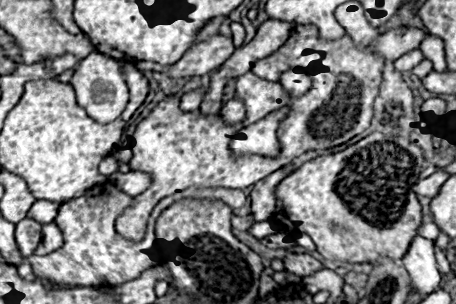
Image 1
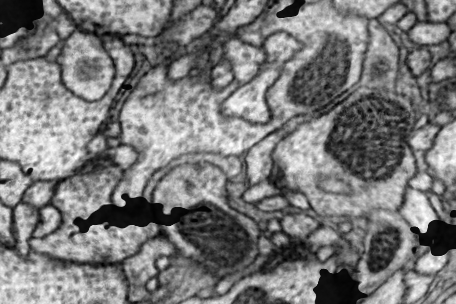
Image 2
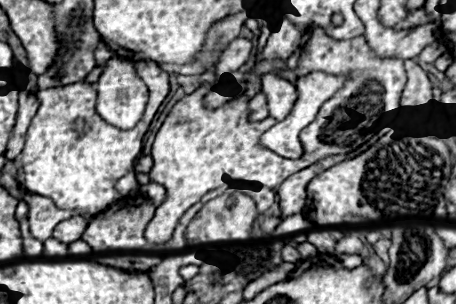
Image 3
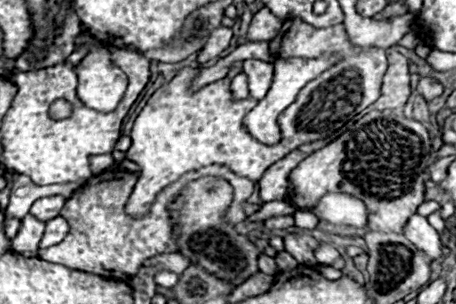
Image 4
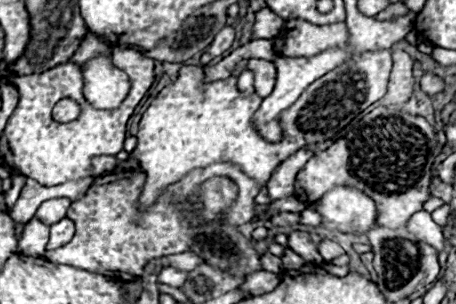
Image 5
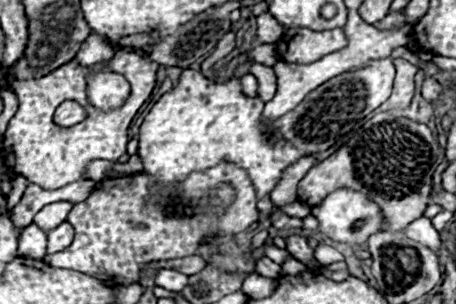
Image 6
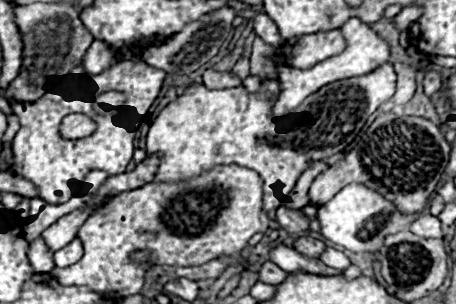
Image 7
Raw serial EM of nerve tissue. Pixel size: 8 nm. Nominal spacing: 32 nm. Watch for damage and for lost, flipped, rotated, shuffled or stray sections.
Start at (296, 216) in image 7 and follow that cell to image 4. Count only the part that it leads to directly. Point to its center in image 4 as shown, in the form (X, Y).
(278, 223)

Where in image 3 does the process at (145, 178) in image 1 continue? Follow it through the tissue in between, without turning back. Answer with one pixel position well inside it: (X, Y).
(155, 193)

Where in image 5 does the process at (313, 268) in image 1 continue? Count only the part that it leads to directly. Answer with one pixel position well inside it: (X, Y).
(303, 244)

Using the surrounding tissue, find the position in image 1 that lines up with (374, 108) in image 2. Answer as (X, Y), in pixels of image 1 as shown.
(384, 153)

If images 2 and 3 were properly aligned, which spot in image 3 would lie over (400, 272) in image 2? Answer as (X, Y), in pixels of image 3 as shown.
(426, 286)

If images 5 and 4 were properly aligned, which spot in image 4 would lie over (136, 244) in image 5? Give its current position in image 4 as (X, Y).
(130, 243)

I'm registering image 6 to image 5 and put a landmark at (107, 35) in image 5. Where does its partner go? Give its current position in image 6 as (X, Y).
(109, 39)

